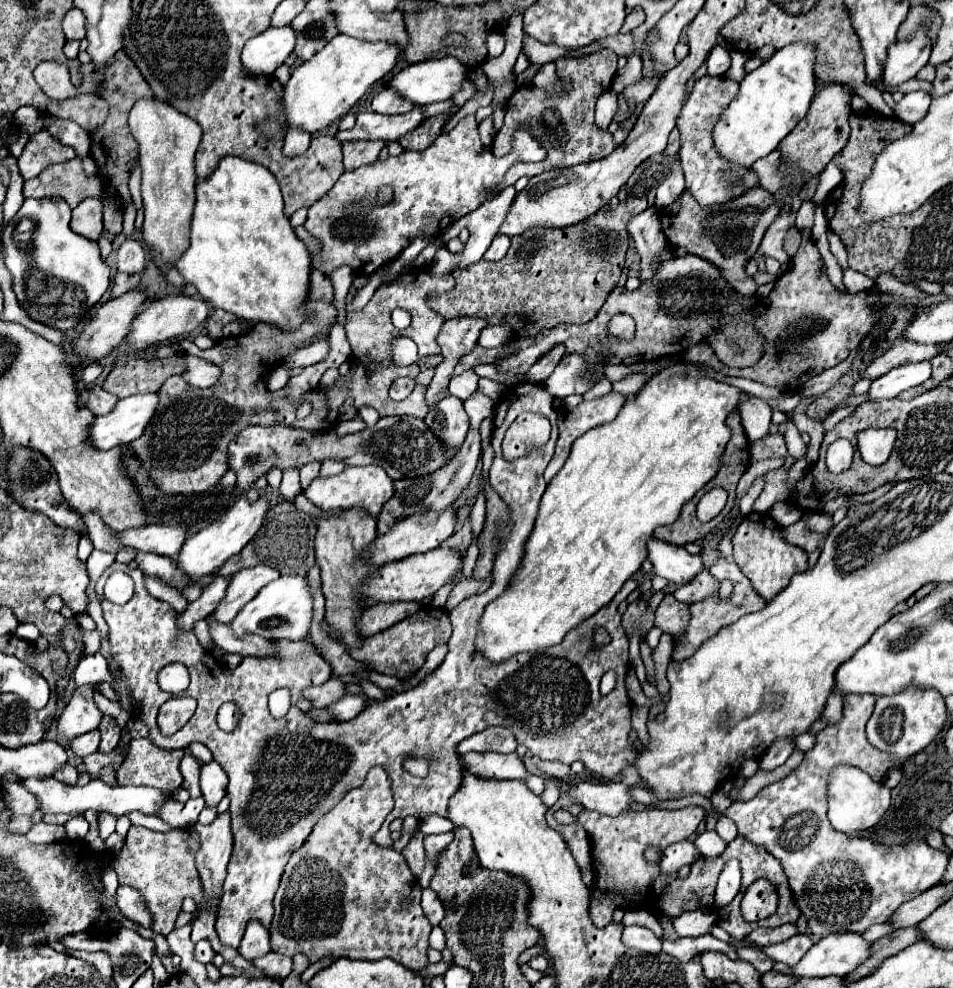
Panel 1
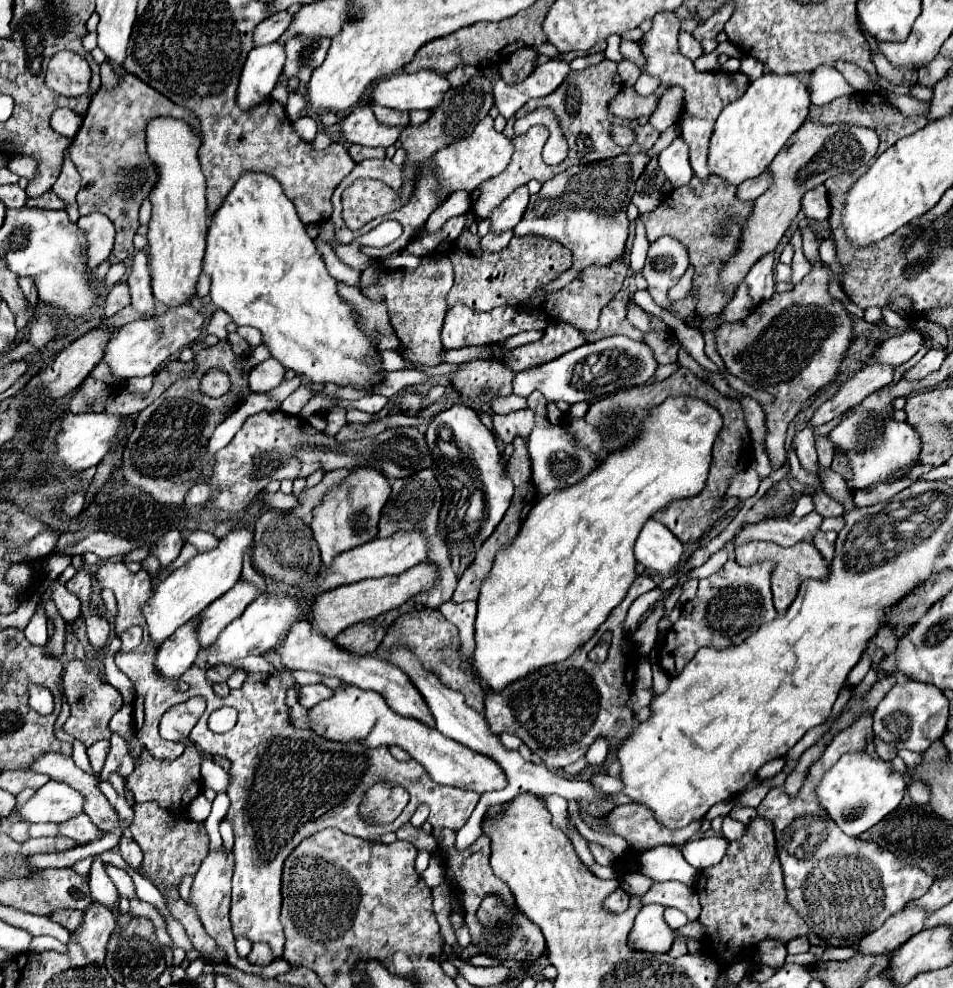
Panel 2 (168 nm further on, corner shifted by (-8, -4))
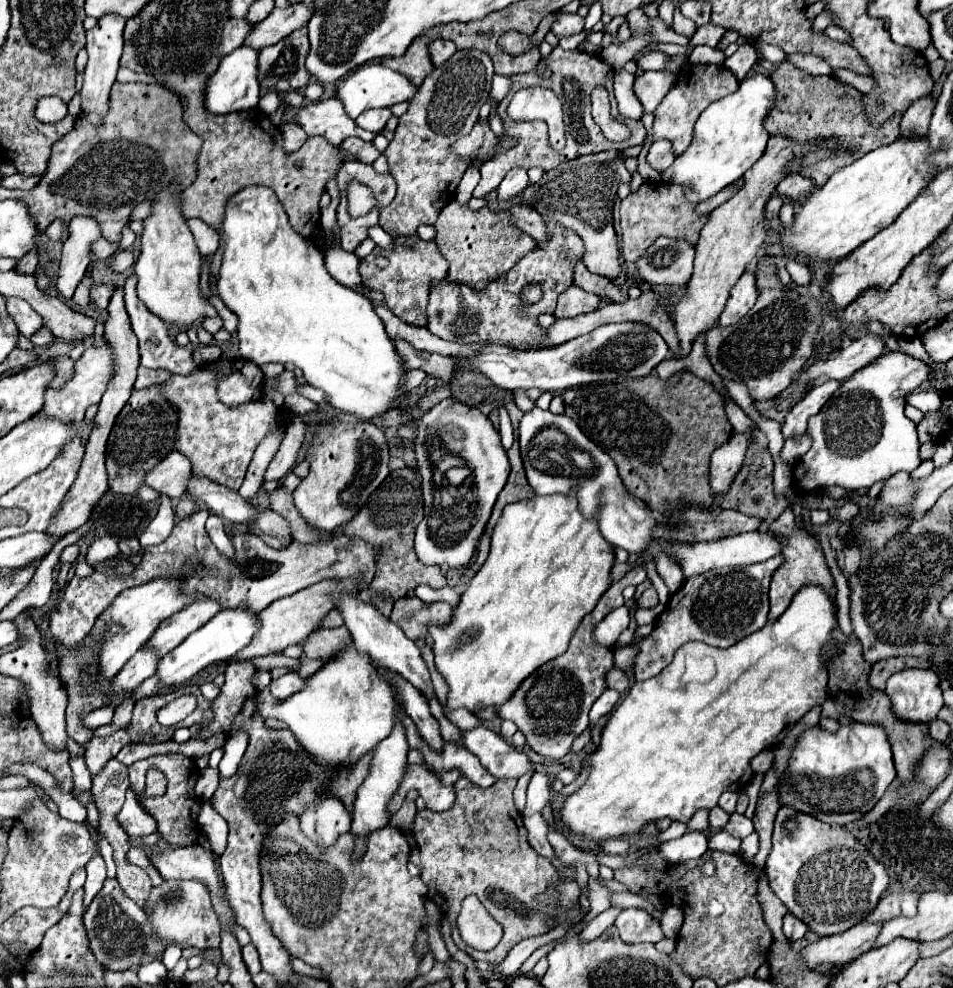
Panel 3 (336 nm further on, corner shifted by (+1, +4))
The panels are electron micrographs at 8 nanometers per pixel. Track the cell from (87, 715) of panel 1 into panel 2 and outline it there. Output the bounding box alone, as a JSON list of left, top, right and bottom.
[71,741,97,777]

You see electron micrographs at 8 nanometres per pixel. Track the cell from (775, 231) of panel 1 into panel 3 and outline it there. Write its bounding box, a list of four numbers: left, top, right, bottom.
[720,267,758,327]

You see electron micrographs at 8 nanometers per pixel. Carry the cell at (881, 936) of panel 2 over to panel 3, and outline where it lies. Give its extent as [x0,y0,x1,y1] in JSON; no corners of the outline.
[802,921,884,969]

